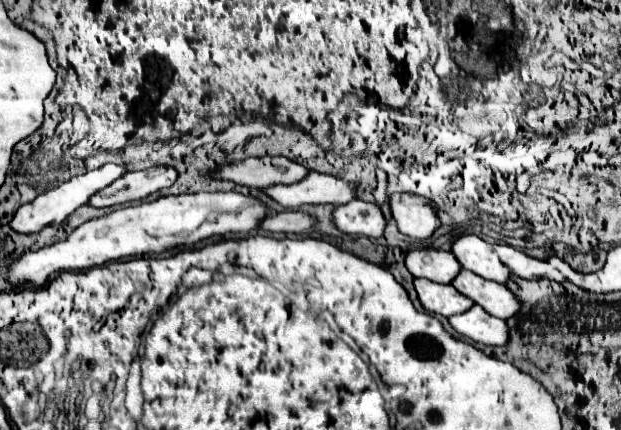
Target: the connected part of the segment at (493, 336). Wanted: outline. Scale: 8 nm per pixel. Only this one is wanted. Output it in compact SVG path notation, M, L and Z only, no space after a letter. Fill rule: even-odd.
M478 304L472 306L468 312L450 318L450 324L458 334L486 346L504 346L510 342L508 322L488 314Z

